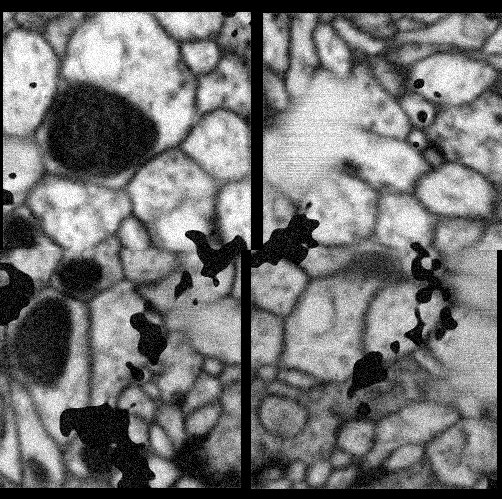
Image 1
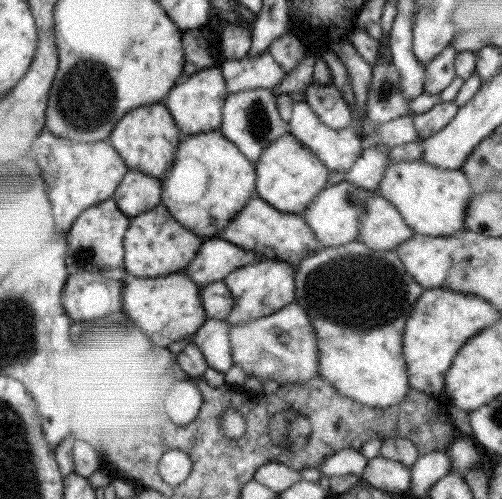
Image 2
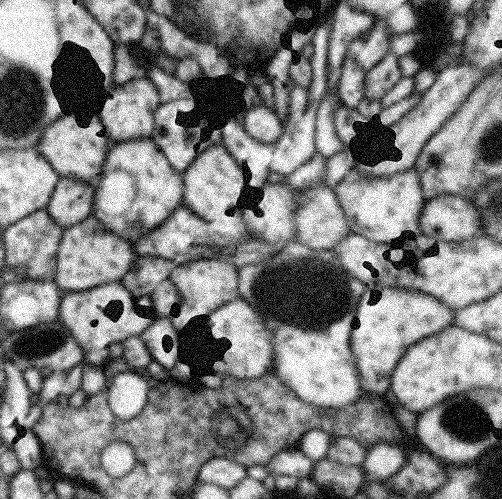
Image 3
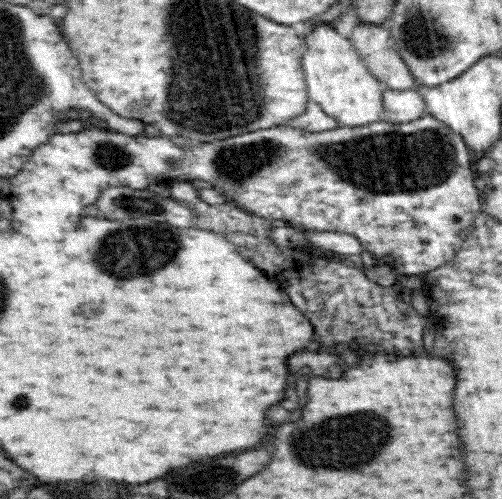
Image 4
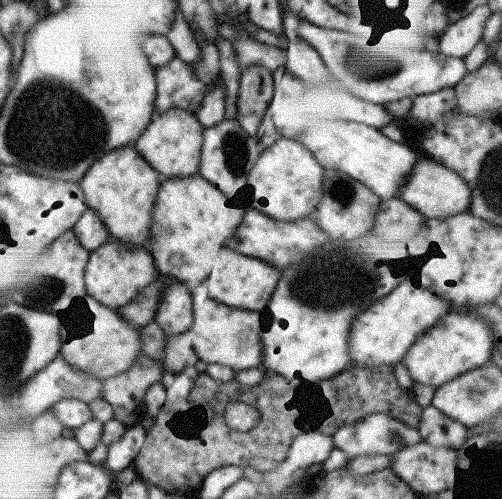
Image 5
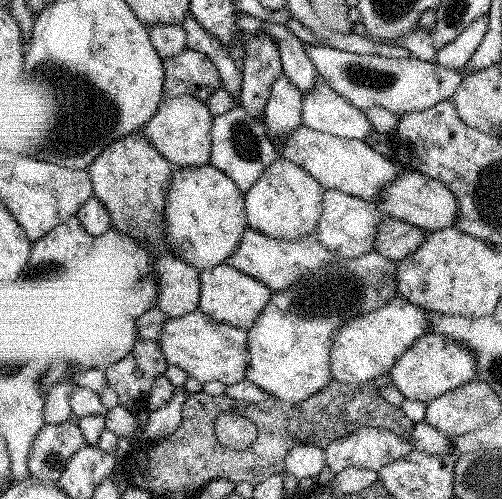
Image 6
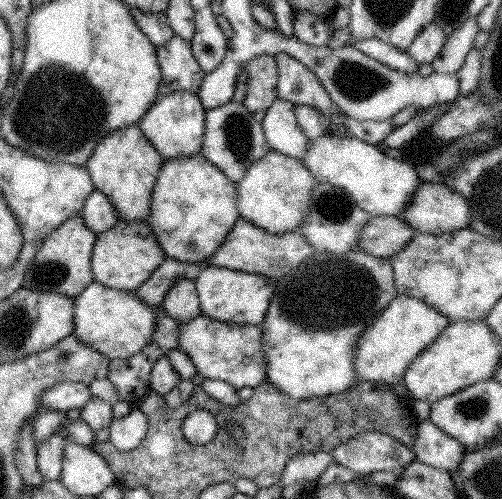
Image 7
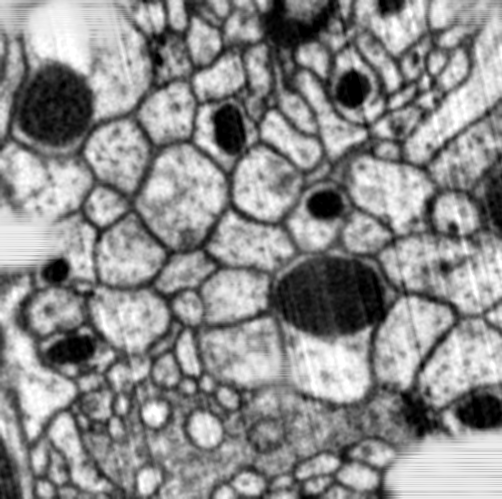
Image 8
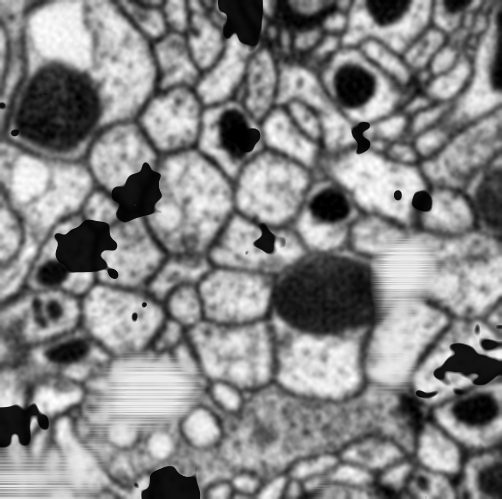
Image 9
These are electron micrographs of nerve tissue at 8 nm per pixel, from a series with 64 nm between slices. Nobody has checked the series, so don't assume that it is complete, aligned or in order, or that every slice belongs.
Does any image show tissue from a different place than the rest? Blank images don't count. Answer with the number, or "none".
4

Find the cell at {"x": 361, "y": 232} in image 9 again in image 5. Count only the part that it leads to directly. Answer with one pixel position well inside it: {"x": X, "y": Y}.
{"x": 395, "y": 222}

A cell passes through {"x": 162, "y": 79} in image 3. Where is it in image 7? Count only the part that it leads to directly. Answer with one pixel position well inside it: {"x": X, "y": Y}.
{"x": 364, "y": 89}

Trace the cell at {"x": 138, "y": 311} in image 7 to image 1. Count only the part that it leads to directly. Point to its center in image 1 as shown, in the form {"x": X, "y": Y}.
{"x": 125, "y": 333}

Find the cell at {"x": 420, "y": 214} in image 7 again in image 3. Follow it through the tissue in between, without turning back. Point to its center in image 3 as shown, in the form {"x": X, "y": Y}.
{"x": 447, "y": 217}

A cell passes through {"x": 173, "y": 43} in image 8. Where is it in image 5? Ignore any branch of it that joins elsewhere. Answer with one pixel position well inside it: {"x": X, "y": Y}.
{"x": 177, "y": 87}

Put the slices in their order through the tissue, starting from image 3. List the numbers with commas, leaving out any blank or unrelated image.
3, 2, 8, 9, 7, 5, 6, 1

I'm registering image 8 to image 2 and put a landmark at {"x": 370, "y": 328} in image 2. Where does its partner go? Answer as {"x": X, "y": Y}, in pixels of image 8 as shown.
{"x": 343, "y": 331}

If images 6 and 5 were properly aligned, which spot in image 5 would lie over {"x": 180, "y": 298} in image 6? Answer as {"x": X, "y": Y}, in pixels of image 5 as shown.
{"x": 174, "y": 313}

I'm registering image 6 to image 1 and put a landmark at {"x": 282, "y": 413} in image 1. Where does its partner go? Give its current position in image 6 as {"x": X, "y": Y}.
{"x": 232, "y": 429}

